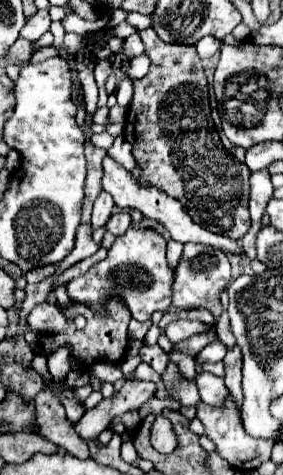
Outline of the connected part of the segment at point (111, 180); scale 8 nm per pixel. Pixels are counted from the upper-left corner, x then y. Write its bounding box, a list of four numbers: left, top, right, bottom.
[102,155,244,257]

